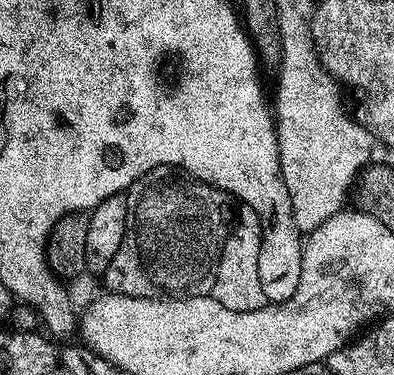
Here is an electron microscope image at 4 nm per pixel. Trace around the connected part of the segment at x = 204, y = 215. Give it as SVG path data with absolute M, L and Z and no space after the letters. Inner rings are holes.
M169 167L149 170L149 174L145 174L140 180L135 180L131 183L125 195L127 198L127 229L125 230L125 238L121 242L113 262L108 266L107 271L102 273L101 280L107 283L106 291L108 293L116 292L122 296L136 296L137 298L150 296L152 298L170 298L173 300L184 300L190 296L206 296L210 294L217 278L223 247L233 227L232 197L228 193L222 192L219 188L214 188L211 184L205 184L202 180L194 179L182 171Z

